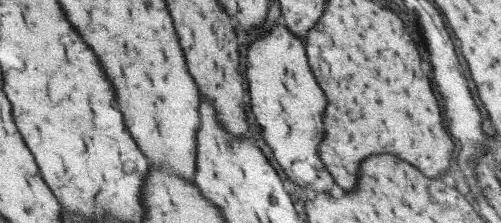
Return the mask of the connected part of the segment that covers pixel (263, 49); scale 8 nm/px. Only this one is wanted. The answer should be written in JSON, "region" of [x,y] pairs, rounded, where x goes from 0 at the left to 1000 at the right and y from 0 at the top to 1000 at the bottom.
{"region":[[[559,99],[499,206],[491,314],[499,372],[497,475],[521,565],[527,637],[543,668],[567,780],[587,825],[643,870],[659,861],[667,834],[667,807],[637,695],[637,646],[647,628],[643,529],[651,439],[619,323],[607,197],[587,161]]]}

